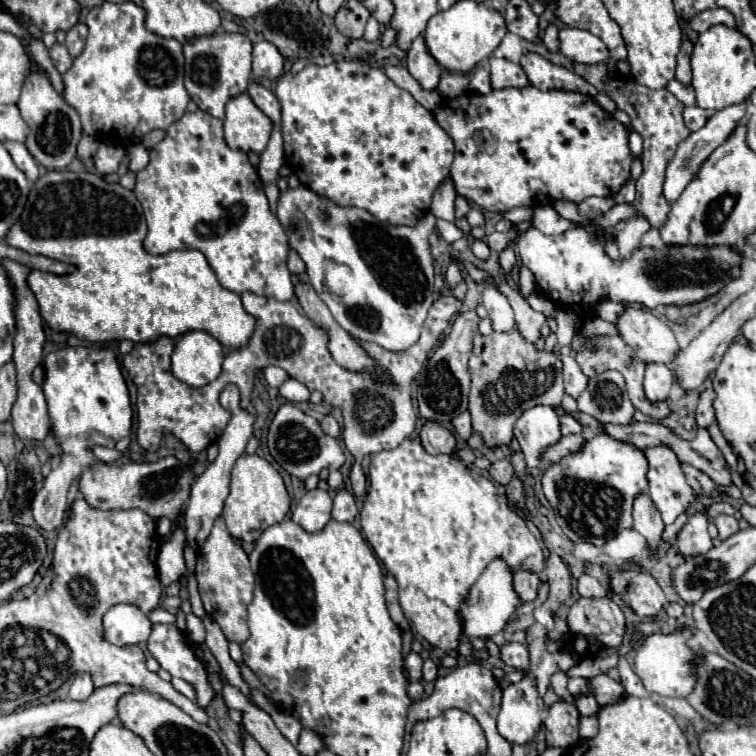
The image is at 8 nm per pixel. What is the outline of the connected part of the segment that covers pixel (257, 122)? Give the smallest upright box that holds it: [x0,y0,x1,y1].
[224,93,270,155]

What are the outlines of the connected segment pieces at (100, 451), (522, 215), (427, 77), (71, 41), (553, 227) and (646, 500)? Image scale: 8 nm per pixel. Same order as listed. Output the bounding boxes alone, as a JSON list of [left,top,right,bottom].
[[94,447,122,465],[502,207,530,223],[406,37,442,91],[66,23,86,57],[532,205,574,235],[632,491,664,549]]

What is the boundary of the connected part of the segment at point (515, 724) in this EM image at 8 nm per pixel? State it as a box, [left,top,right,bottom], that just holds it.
[498,677,542,745]

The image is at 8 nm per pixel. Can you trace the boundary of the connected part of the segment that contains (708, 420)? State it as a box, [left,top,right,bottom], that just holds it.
[696,387,714,429]

